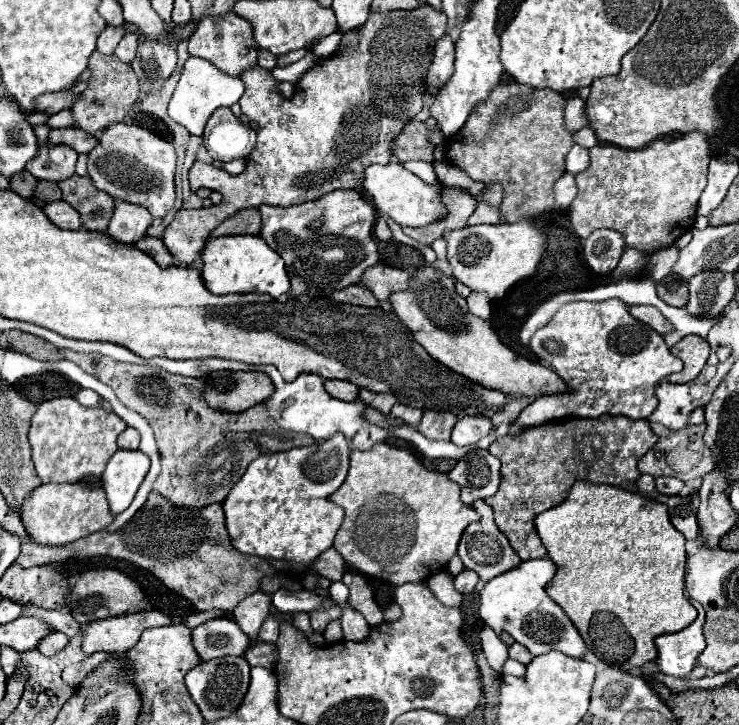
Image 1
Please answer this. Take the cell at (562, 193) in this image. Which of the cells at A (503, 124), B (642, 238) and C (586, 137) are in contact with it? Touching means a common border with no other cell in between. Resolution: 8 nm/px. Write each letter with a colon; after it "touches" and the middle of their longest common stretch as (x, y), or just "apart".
A: touches (553, 191)
B: touches (575, 195)
C: apart

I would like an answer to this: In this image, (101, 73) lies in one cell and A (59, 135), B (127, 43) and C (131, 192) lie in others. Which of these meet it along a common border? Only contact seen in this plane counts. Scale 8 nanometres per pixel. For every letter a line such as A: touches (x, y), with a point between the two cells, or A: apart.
A: touches (85, 131)
B: touches (121, 59)
C: touches (109, 125)

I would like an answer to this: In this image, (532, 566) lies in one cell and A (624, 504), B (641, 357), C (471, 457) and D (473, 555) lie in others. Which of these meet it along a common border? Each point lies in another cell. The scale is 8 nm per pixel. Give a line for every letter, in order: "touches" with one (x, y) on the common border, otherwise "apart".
A: touches (561, 606)
B: apart
C: apart
D: touches (505, 571)

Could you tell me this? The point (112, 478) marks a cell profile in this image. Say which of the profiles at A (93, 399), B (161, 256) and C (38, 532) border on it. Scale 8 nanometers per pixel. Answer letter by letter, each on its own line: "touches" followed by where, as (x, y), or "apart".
A: apart
B: apart
C: touches (106, 499)

